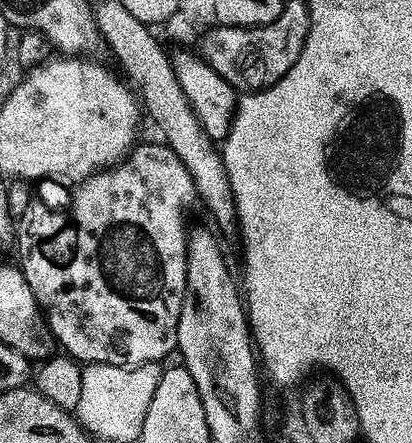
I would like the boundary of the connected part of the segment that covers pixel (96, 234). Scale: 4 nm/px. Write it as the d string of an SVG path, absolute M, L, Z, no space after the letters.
M146 142L135 145L130 153L116 166L103 168L97 174L82 179L73 187L74 199L70 202L70 218L62 214L53 214L42 202L27 201L22 215L16 218L16 246L18 242L17 265L22 271L24 280L28 280L28 288L32 288L32 296L36 296L38 306L42 310L42 316L55 343L58 342L63 351L69 354L79 364L94 363L96 365L116 366L143 366L149 362L161 363L171 353L175 353L178 345L178 321L180 320L180 308L186 295L186 235L188 225L182 213L189 208L193 202L199 201L196 188L192 184L192 176L188 168L172 152L172 148L158 142Z

